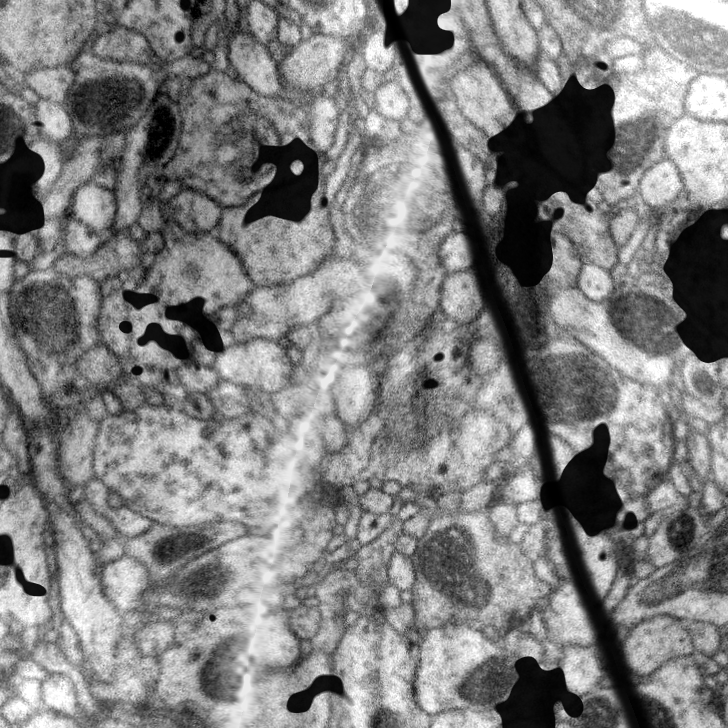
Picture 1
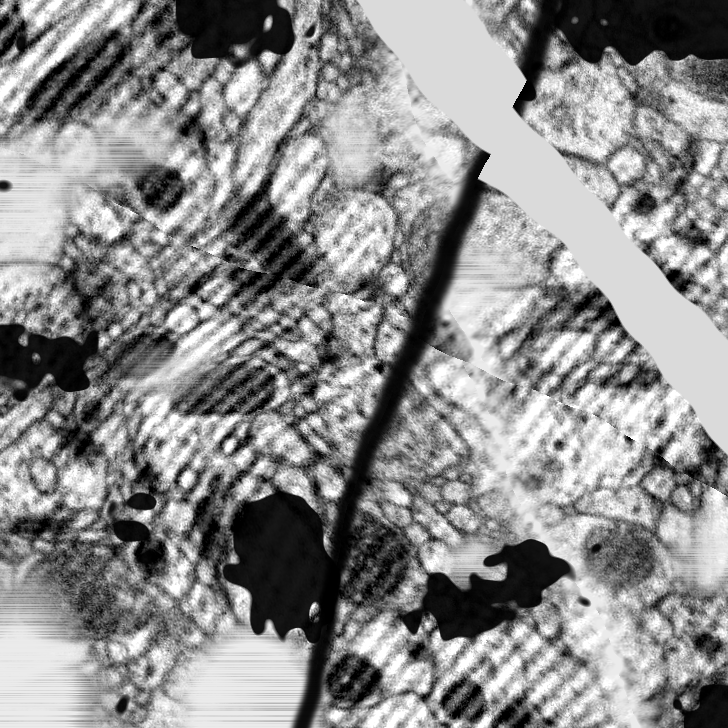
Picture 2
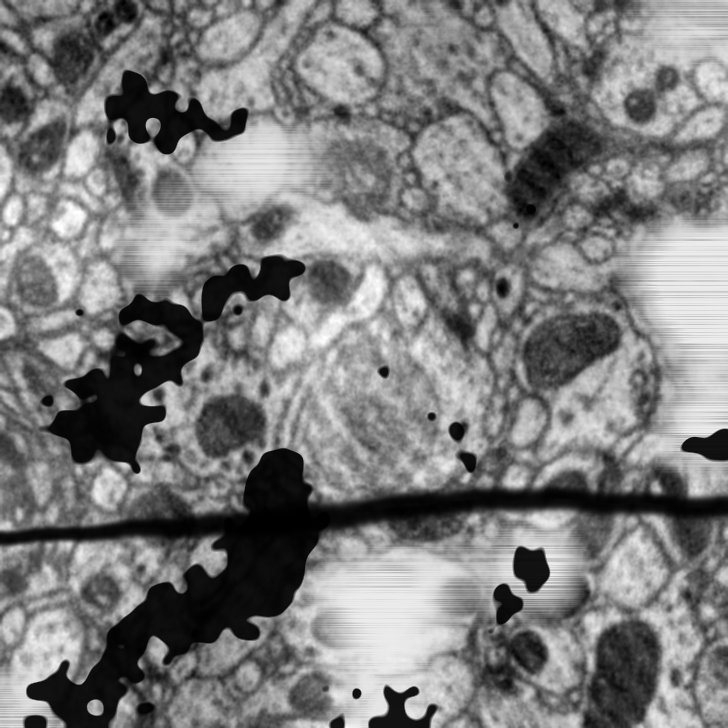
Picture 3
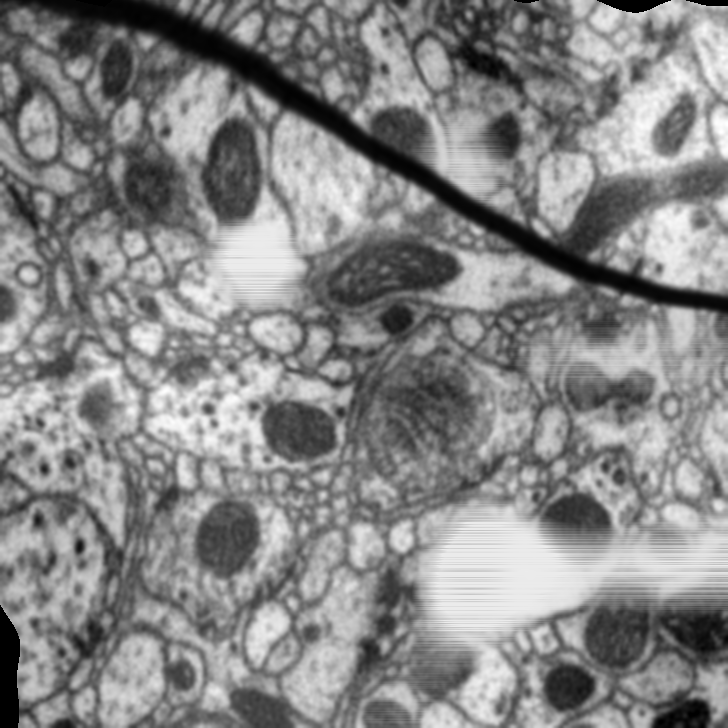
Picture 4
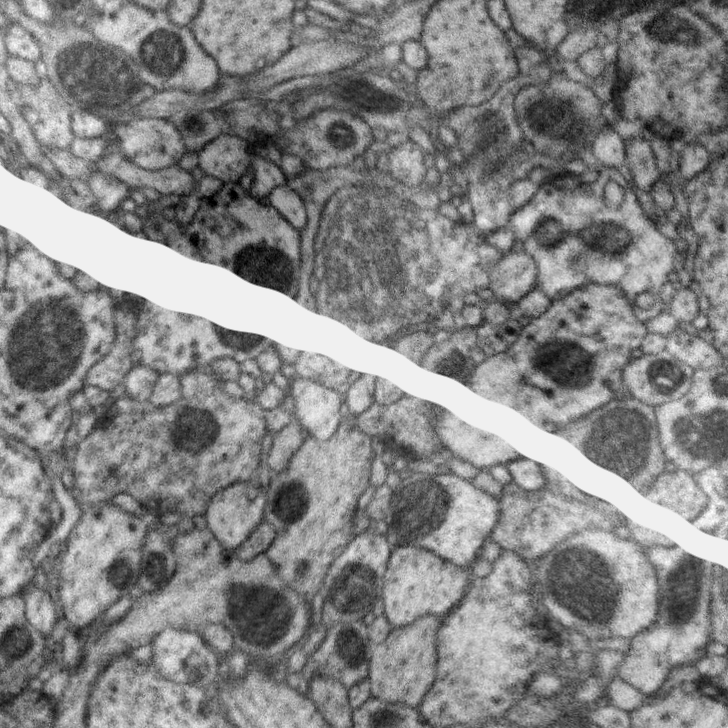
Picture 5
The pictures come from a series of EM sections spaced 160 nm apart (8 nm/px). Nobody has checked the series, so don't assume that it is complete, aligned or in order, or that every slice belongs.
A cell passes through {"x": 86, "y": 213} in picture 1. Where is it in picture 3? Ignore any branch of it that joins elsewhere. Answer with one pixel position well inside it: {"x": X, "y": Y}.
{"x": 84, "y": 150}

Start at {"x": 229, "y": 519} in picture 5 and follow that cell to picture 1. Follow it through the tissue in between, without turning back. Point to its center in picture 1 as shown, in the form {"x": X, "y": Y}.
{"x": 277, "y": 644}

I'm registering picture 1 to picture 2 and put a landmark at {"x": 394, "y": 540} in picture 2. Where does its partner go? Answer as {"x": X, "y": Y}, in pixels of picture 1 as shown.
{"x": 426, "y": 550}

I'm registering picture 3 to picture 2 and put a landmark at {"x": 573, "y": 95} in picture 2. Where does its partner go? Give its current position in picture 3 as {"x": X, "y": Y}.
{"x": 209, "y": 78}

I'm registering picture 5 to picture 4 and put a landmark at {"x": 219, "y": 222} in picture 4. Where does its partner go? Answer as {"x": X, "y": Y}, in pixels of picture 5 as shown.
{"x": 156, "y": 85}

